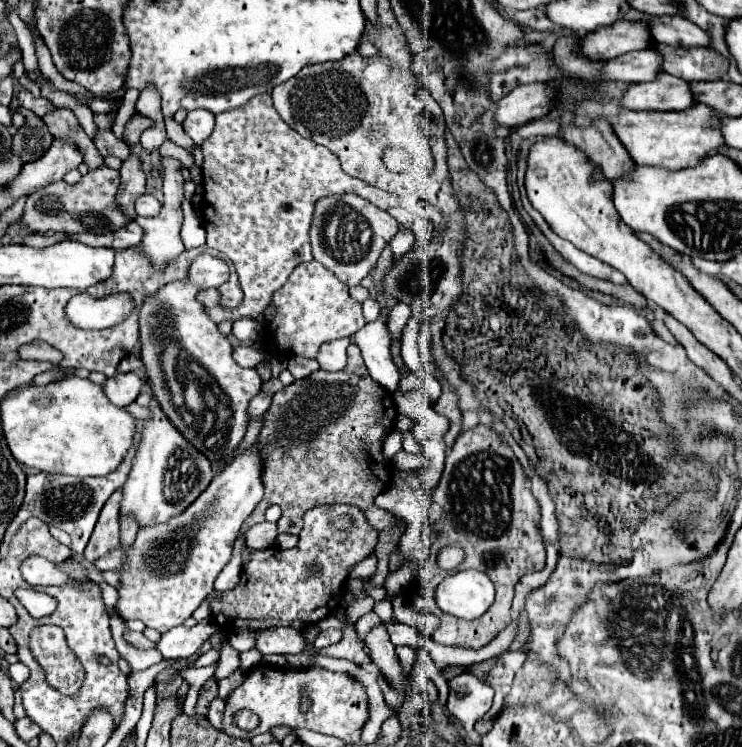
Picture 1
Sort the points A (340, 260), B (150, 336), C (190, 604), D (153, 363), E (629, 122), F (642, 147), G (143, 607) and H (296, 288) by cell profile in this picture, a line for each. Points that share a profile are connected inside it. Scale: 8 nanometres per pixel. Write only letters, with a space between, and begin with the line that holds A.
A
B D
C G
E F
H

